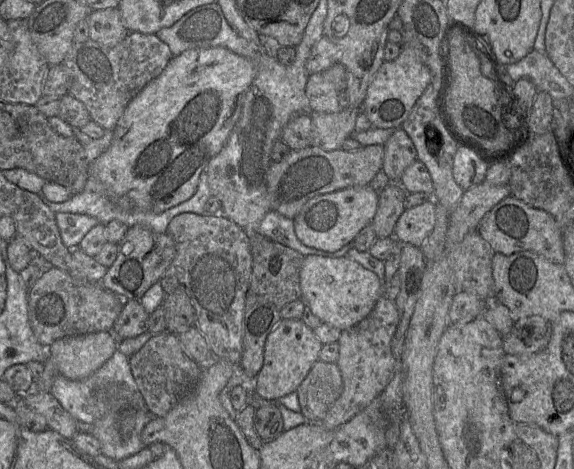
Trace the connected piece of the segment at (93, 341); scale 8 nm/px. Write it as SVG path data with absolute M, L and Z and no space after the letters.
M95 332L69 336L47 347L58 374L82 380L102 367L118 348L119 340L113 332Z

